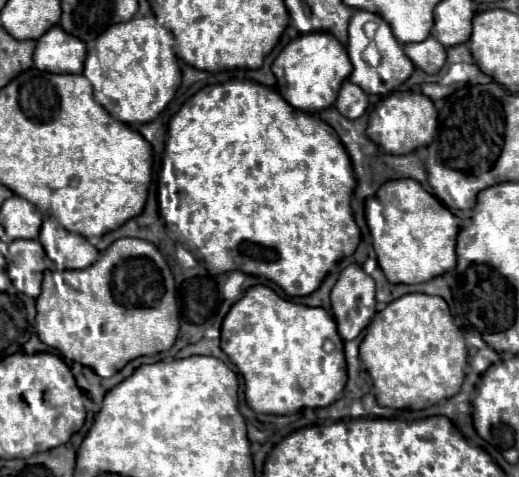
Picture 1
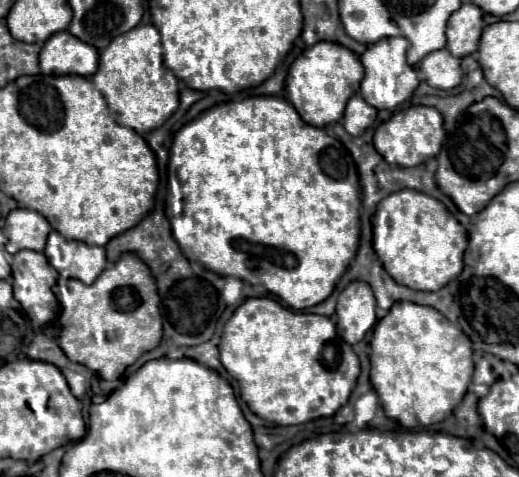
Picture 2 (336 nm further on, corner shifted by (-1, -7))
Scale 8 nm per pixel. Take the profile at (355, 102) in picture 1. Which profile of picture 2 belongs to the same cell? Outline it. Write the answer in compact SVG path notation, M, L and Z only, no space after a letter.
M358 93L352 95L348 99L348 105L346 105L346 113L344 113L344 129L352 135L352 137L360 137L374 121L376 121L376 115L378 111L368 105Z

